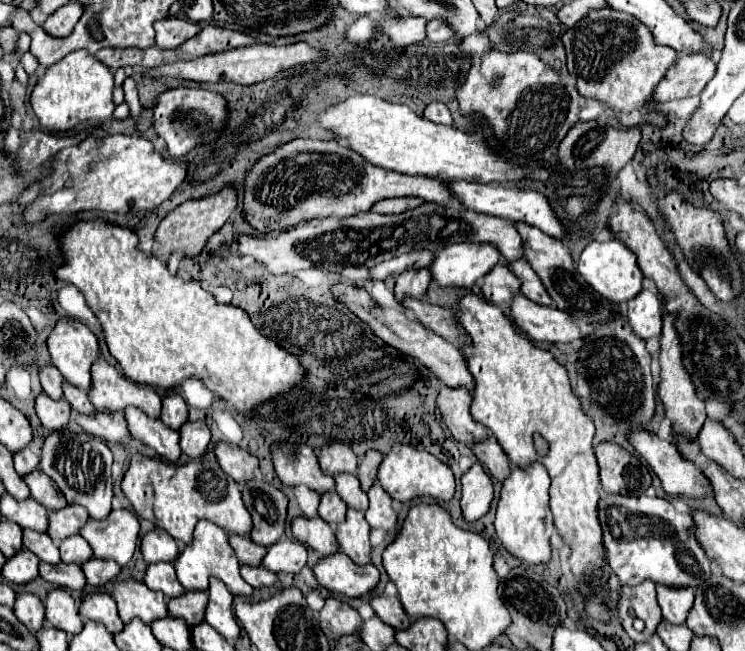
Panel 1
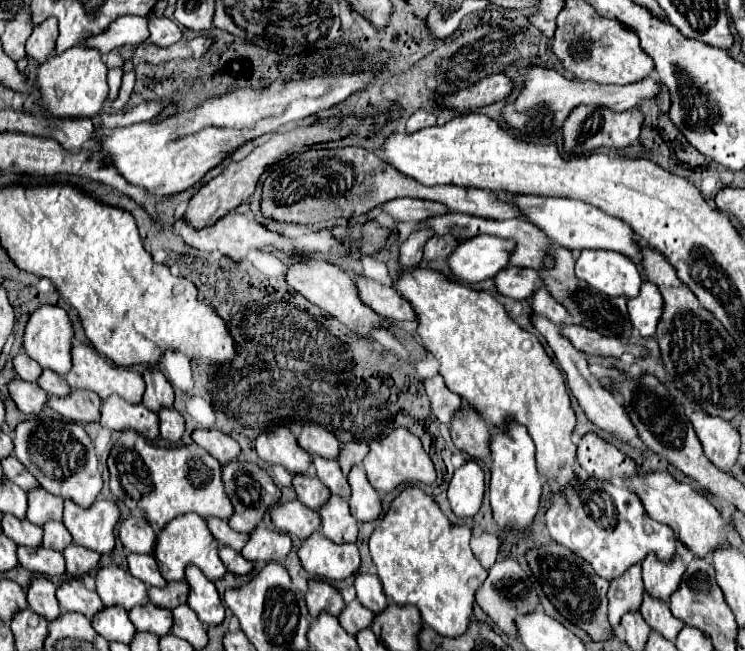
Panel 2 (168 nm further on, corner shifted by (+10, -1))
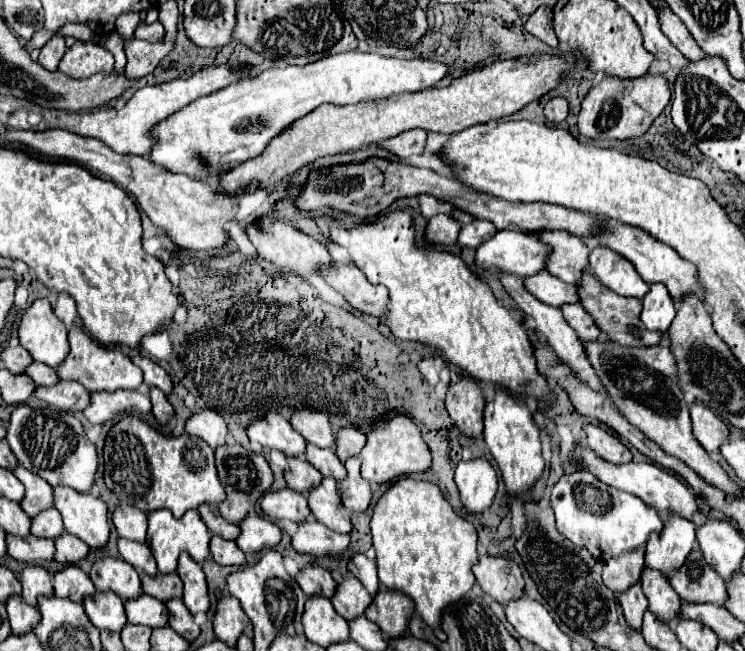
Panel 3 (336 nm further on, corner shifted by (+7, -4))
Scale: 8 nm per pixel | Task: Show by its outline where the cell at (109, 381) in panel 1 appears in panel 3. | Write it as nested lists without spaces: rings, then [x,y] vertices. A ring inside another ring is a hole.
[[[72,327],[68,333],[68,343],[70,343],[70,353],[56,371],[60,379],[64,381],[78,381],[82,383],[88,391],[116,391],[116,389],[140,389],[142,385],[142,373],[140,369],[130,361],[126,353],[122,353],[120,347],[102,347],[98,341],[88,337],[80,327]]]

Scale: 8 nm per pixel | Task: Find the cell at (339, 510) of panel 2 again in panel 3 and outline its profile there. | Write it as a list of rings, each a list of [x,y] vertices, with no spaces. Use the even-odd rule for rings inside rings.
[[[326,477],[316,489],[308,493],[308,505],[314,517],[336,533],[350,533],[352,521],[350,511],[344,509],[340,493],[336,493],[336,481]]]

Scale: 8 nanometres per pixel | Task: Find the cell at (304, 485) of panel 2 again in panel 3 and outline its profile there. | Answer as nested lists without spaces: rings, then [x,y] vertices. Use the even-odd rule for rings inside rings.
[[[296,457],[296,459],[288,459],[288,467],[284,471],[286,483],[290,489],[296,489],[300,493],[306,493],[310,489],[314,489],[316,485],[320,485],[320,479],[324,479],[320,475],[318,469],[314,469],[306,459]]]

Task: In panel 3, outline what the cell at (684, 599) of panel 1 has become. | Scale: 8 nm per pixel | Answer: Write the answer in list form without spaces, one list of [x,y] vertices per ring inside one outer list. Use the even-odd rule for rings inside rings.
[[[668,517],[664,521],[662,533],[654,533],[648,539],[646,545],[646,567],[664,573],[664,577],[670,577],[684,561],[688,559],[688,553],[692,553],[696,541],[696,527],[694,523],[682,519],[682,517]]]

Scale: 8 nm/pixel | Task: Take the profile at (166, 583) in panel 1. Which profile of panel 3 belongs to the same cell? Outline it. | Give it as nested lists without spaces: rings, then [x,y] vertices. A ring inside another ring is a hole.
[[[120,539],[118,541],[118,551],[122,555],[122,559],[126,563],[130,563],[134,569],[138,569],[144,575],[156,577],[158,569],[156,569],[156,561],[152,557],[152,551],[146,543],[136,543],[136,541],[128,541],[128,539]]]

